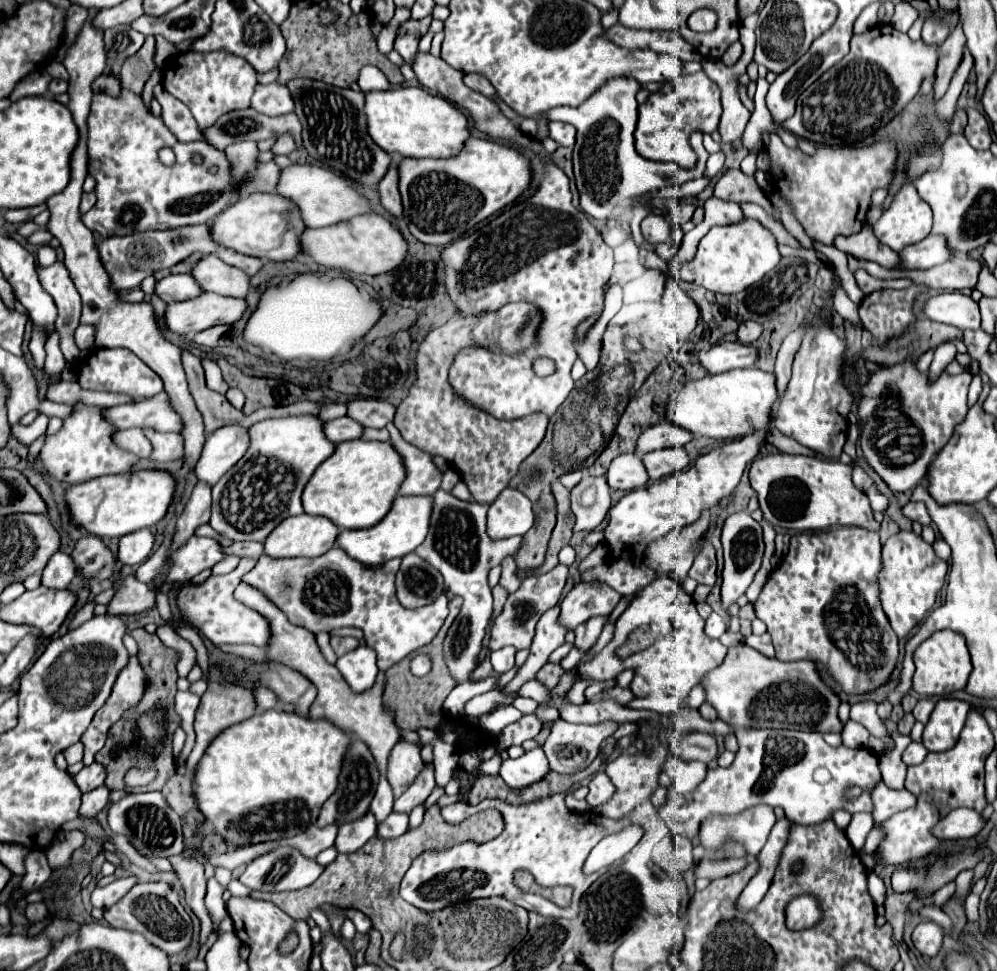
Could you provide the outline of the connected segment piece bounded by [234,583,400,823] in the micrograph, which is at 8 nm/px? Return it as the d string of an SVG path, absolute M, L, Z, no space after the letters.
M240 583L234 595L236 595L238 601L248 605L250 609L256 609L260 615L264 615L268 619L268 625L270 625L270 641L268 641L268 647L266 647L268 659L272 659L274 663L282 663L282 665L288 665L288 667L300 671L302 675L306 675L306 679L310 679L316 685L318 695L316 695L316 699L314 699L314 703L310 707L310 717L312 719L326 719L326 721L330 721L332 725L336 725L340 729L354 731L358 735L358 739L368 743L368 747L370 747L372 755L376 757L376 763L378 763L378 767L382 771L382 777L380 777L378 785L376 785L370 809L376 815L378 823L384 821L392 812L395 801L392 788L386 778L388 753L396 745L396 741L400 739L398 727L394 723L394 715L382 703L382 693L384 693L384 685L386 685L384 673L378 673L378 679L376 679L372 689L368 689L364 693L352 693L348 683L344 683L344 677L340 675L340 671L322 657L322 653L320 653L320 649L316 645L316 639L314 639L314 633L310 633L308 629L302 629L302 627L294 627L286 619L286 615L276 605L272 605L270 599L266 599L266 595L262 591L256 591L256 587L252 587L248 583Z

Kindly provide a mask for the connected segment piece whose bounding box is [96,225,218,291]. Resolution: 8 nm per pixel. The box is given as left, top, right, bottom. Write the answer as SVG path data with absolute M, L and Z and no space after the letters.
M206 225L196 227L178 227L170 231L146 231L146 233L132 233L126 237L108 237L98 241L96 249L100 255L100 261L104 263L106 273L110 275L110 287L112 291L124 291L134 289L140 285L140 281L148 275L152 275L158 269L172 267L184 257L188 257L194 251L200 251L202 255L214 253L216 243L210 239L210 231Z

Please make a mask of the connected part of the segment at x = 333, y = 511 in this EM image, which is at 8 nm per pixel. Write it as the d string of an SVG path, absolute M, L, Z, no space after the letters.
M354 439L338 443L334 455L316 469L316 475L312 475L308 487L304 487L304 513L326 517L340 531L372 527L392 507L404 475L402 459L388 441Z

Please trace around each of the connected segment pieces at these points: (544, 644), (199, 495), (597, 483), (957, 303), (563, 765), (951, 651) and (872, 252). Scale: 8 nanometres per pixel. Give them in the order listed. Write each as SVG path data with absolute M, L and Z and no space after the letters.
M556 605L540 617L540 621L536 623L536 635L530 645L530 655L528 655L526 663L516 671L514 679L502 687L504 695L518 693L518 689L526 681L530 681L542 665L546 665L550 653L564 643L564 635L568 633L568 629L560 623L558 615L560 615L560 607Z
M204 481L196 483L196 487L190 495L190 501L184 507L184 513L176 521L176 535L174 535L170 553L176 551L180 545L184 545L186 539L194 535L194 529L198 525L208 523L208 519L210 519L210 489L212 487L208 487L208 483L204 483Z
M584 477L570 489L570 509L576 517L574 531L594 531L610 509L610 487L604 477Z
M944 291L924 303L924 315L958 329L980 329L978 303L960 291Z
M556 719L546 743L542 745L552 771L576 773L586 769L596 759L600 743L616 729L616 721L602 721L598 725L574 725L564 719Z
M948 629L936 631L932 637L928 637L916 649L914 663L916 663L916 673L914 673L912 689L920 695L950 695L954 691L960 691L960 689L964 689L968 675L972 671L964 637L958 633L952 633Z
M870 227L862 229L860 233L852 235L852 237L838 237L836 239L836 247L860 261L876 261L886 269L898 267L902 265L902 259L896 251L892 251L890 247L882 245Z

